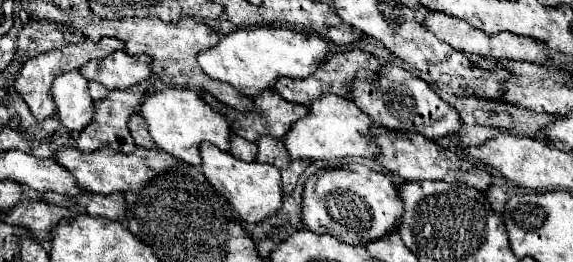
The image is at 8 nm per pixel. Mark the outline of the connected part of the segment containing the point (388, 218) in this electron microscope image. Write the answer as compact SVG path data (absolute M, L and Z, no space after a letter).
M361 164L351 168L329 168L313 174L303 190L303 222L311 232L331 234L347 244L365 244L393 232L403 214L403 204L391 176Z

